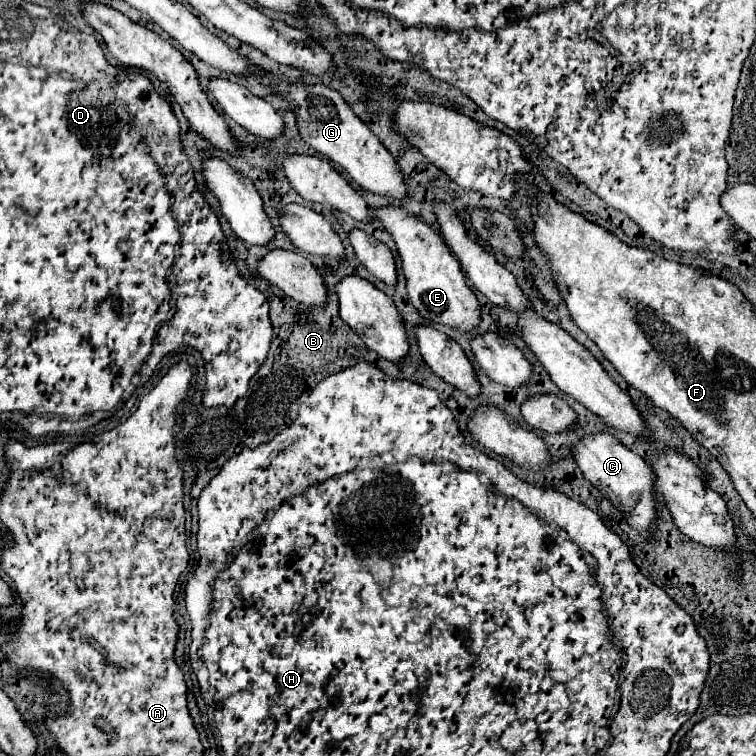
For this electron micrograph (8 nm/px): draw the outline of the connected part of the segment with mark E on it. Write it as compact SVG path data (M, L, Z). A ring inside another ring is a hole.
M401 206L375 208L377 220L393 236L401 258L401 268L407 278L407 294L411 304L429 322L441 322L457 330L473 330L479 324L479 302L467 284L459 262L451 256L451 250L443 242L441 234L431 228L421 216L409 214Z

